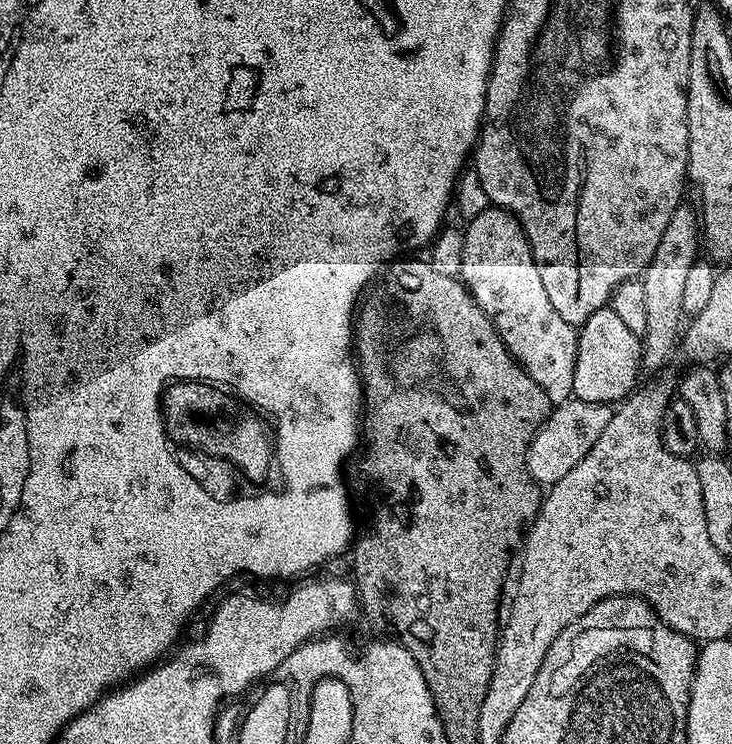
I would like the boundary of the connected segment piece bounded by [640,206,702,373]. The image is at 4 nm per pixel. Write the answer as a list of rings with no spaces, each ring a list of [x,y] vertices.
[[[681,206],[670,214],[670,223],[666,225],[666,231],[662,234],[662,242],[658,242],[658,250],[654,250],[654,258],[644,267],[642,279],[644,285],[642,291],[646,297],[646,330],[642,337],[642,351],[640,363],[643,371],[656,372],[672,356],[672,351],[677,351],[678,341],[682,336],[682,325],[686,317],[682,310],[682,293],[685,291],[685,279],[690,268],[694,266],[702,252],[702,237],[700,235],[700,222],[698,212],[695,207]]]

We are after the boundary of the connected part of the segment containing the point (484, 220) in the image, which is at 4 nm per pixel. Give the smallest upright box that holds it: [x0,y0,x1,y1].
[459,206,578,405]

